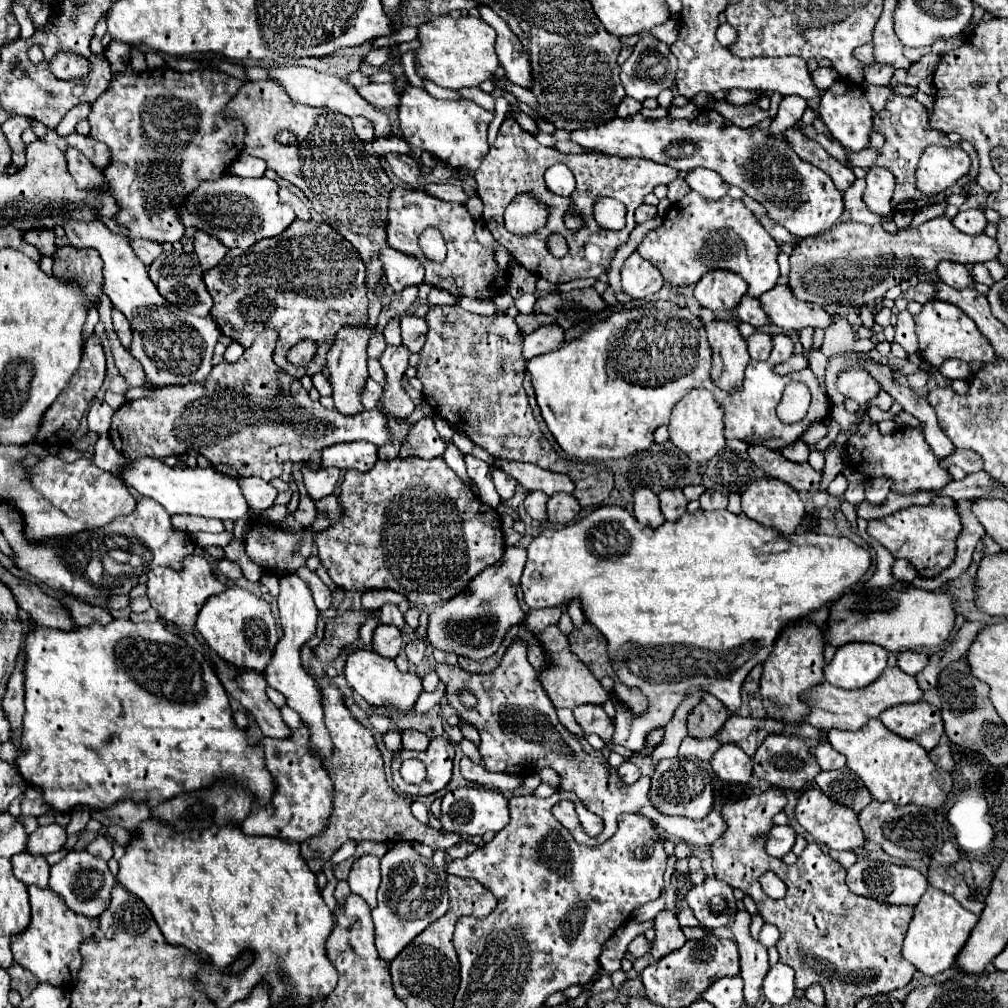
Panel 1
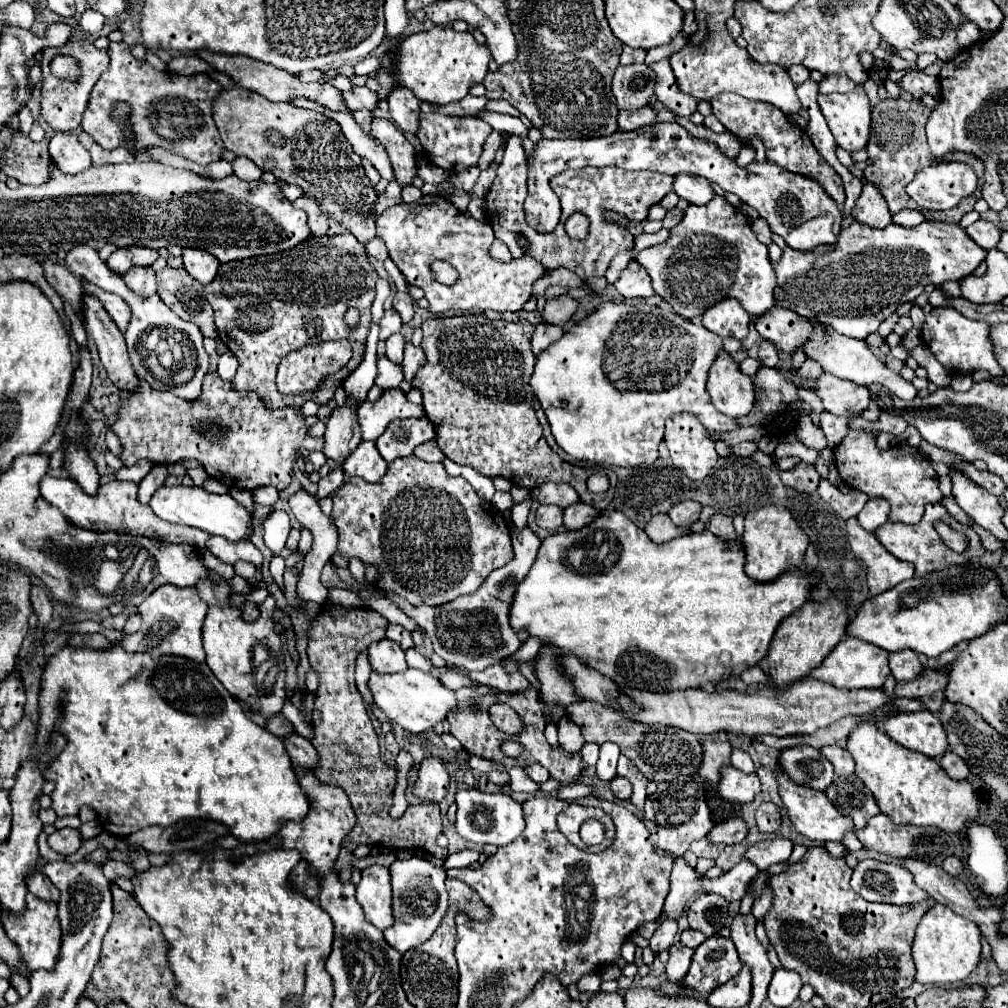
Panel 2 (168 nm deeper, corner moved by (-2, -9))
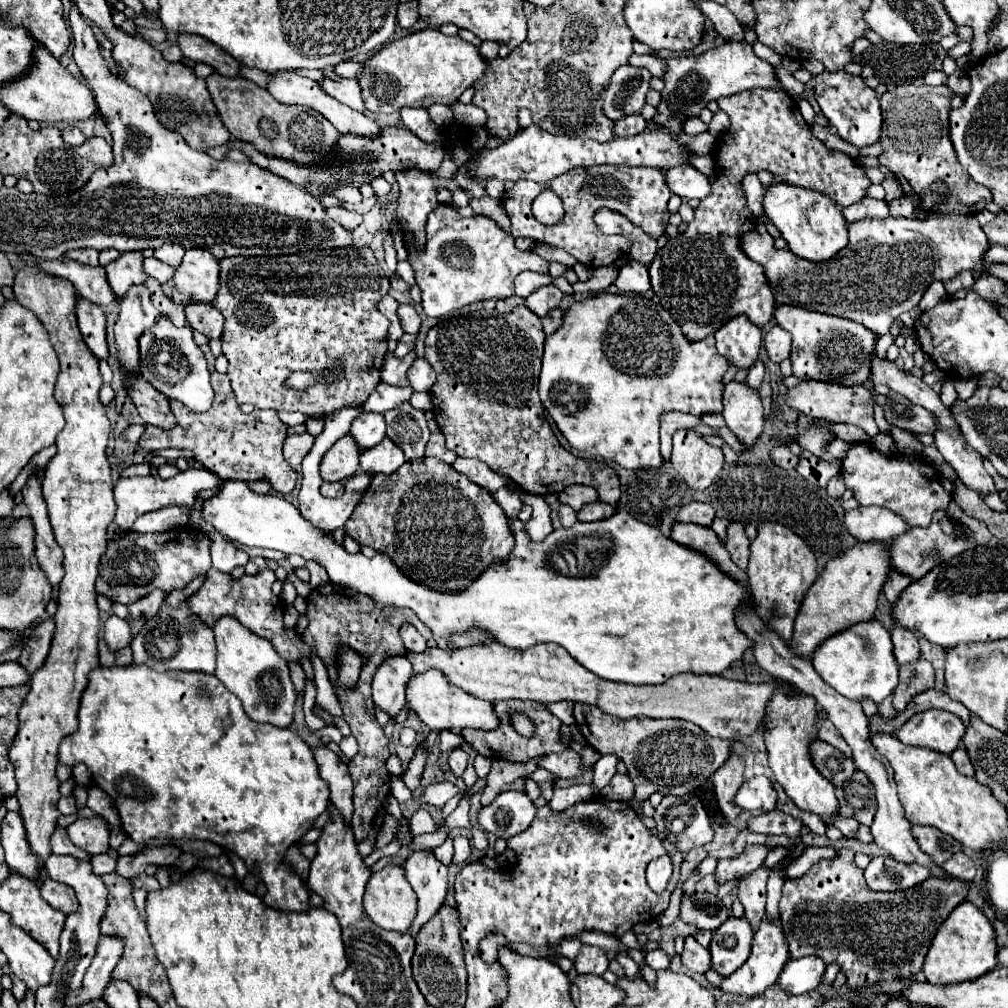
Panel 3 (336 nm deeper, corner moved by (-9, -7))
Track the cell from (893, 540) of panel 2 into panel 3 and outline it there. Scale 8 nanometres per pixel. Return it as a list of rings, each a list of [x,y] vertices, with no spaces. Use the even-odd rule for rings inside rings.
[[[950,501],[950,507],[946,511],[936,511],[936,517],[932,519],[930,527],[912,527],[908,533],[904,533],[904,537],[894,537],[894,541],[890,545],[892,569],[896,569],[898,573],[904,573],[912,579],[922,579],[932,567],[960,555],[964,549],[970,549],[972,545],[986,545],[990,539],[992,539],[992,535],[990,535],[988,527],[982,521],[978,521],[974,517],[968,517],[954,501]],[[944,517],[948,517],[950,521],[970,529],[970,535],[968,537],[950,537],[950,535],[946,535],[940,527],[940,521]]]

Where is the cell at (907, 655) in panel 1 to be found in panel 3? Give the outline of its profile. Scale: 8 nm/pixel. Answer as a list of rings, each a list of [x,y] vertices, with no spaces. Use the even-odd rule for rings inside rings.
[[[892,629],[892,643],[894,643],[894,657],[898,665],[908,665],[920,659],[920,645],[912,631]]]

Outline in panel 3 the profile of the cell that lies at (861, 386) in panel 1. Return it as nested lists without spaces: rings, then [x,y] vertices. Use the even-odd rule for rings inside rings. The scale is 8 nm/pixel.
[[[802,381],[794,389],[788,389],[786,393],[788,407],[796,409],[798,413],[806,417],[816,419],[828,419],[834,423],[850,423],[868,433],[868,437],[876,437],[880,431],[874,423],[874,405],[870,401],[870,391],[864,385],[856,387],[840,387],[834,383],[820,383],[820,381]]]

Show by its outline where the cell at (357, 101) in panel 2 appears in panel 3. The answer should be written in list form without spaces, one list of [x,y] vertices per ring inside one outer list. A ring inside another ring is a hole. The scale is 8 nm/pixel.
[[[320,79],[316,81],[320,85],[320,89],[334,97],[336,101],[348,105],[350,109],[356,109],[356,111],[364,111],[364,101],[360,97],[360,85],[356,79]]]

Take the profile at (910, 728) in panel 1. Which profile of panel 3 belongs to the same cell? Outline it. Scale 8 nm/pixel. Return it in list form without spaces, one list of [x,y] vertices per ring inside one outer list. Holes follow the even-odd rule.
[[[928,709],[924,713],[916,713],[894,735],[906,745],[928,747],[948,755],[960,745],[964,733],[966,727],[960,717],[948,711]]]

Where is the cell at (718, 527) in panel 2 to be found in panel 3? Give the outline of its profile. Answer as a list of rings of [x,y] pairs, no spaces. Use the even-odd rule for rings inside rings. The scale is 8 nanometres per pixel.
[[[730,523],[728,525],[728,537],[726,537],[726,549],[736,565],[740,569],[748,567],[748,557],[750,557],[750,541],[744,533],[744,527],[740,523]]]

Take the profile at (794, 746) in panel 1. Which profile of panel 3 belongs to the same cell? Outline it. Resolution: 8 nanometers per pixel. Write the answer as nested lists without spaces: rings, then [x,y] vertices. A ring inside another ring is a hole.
[[[814,741],[812,743],[812,755],[814,755],[814,765],[816,769],[828,779],[832,781],[834,787],[840,787],[848,777],[852,777],[856,773],[856,765],[852,769],[852,757],[836,751],[832,745],[828,745],[826,741]]]

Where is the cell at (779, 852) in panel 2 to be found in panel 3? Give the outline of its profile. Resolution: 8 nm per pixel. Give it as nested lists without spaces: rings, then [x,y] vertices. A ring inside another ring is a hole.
[[[750,845],[746,847],[740,855],[732,857],[732,859],[720,859],[718,867],[716,867],[716,883],[726,883],[726,881],[734,881],[740,879],[748,873],[752,873],[756,867],[760,867],[768,855],[770,847],[764,845]]]

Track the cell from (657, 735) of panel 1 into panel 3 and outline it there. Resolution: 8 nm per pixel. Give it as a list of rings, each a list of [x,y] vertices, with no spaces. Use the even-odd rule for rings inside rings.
[[[584,703],[574,705],[574,719],[574,725],[594,751],[600,755],[618,755],[624,761],[628,777],[634,781],[634,797],[630,799],[630,805],[642,821],[642,803],[652,793],[678,797],[690,793],[724,765],[734,747],[734,739],[710,737],[698,725],[680,719],[618,719]]]

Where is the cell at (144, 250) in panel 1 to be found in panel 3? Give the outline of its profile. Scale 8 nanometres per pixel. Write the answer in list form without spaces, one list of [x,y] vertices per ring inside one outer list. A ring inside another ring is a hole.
[[[134,285],[126,295],[124,301],[120,301],[120,317],[114,325],[114,337],[116,337],[116,351],[118,351],[118,361],[120,361],[120,377],[124,383],[124,391],[126,385],[132,377],[140,375],[140,353],[138,353],[138,339],[152,329],[152,325],[160,319],[160,313],[154,309],[154,305],[150,303],[150,295],[148,289],[144,285]]]

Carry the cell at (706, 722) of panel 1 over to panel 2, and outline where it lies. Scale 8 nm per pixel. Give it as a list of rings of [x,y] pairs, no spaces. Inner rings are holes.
[[[719,731],[719,733],[713,733],[713,735],[703,735],[701,747],[703,747],[703,759],[701,759],[701,765],[699,765],[699,775],[717,783],[719,767],[729,763],[731,743],[727,739],[727,733]]]

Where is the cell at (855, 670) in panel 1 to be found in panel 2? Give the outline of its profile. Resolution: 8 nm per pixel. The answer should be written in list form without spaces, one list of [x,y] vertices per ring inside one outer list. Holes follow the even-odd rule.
[[[847,637],[837,643],[837,647],[827,655],[825,665],[821,665],[817,671],[813,671],[813,679],[829,683],[837,689],[879,689],[883,687],[887,675],[889,675],[889,663],[887,663],[889,653],[883,651],[877,645]]]

